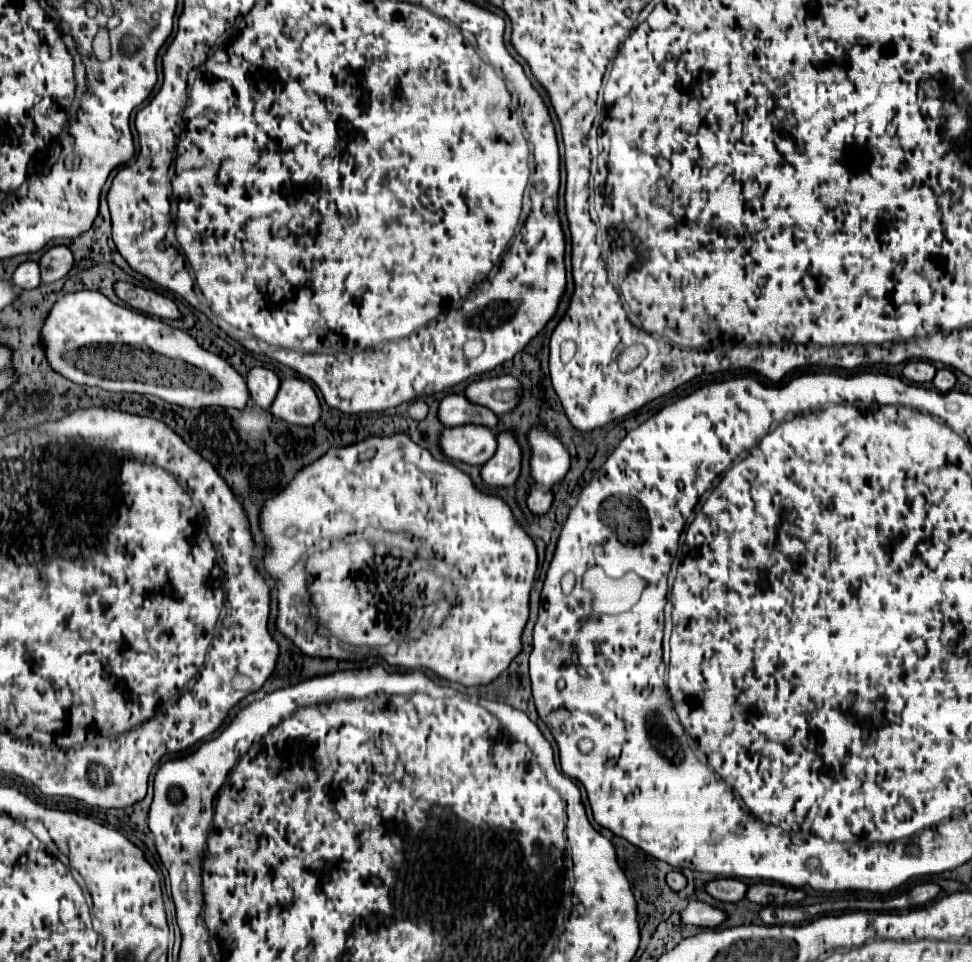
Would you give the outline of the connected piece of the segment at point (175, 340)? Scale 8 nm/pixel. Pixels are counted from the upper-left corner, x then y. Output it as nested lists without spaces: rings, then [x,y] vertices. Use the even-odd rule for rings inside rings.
[[[75,292],[61,296],[47,322],[43,326],[43,346],[47,352],[47,360],[51,368],[75,384],[99,386],[109,392],[137,392],[137,394],[153,394],[169,404],[177,404],[181,408],[205,408],[205,406],[221,406],[221,408],[247,408],[251,406],[251,396],[245,378],[229,366],[221,356],[201,348],[195,338],[187,332],[169,326],[161,318],[145,316],[121,304],[113,304],[101,292]]]

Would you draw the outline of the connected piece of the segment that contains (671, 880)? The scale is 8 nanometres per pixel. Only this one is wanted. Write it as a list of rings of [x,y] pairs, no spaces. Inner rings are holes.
[[[673,870],[673,872],[669,872],[669,876],[667,876],[667,884],[669,884],[673,890],[683,890],[683,888],[687,886],[687,878],[685,878],[679,870]]]

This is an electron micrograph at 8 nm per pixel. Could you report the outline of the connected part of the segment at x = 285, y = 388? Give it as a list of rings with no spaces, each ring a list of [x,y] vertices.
[[[285,378],[277,392],[277,400],[271,404],[271,414],[297,426],[313,426],[321,416],[321,406],[315,390],[301,378]]]

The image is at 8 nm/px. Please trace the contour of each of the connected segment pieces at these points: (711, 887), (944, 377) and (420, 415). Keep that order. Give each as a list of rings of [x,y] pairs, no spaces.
[[[715,878],[705,886],[705,890],[721,902],[739,902],[745,898],[747,884],[737,878]]]
[[[947,368],[937,370],[937,374],[935,374],[935,378],[933,378],[933,384],[935,384],[937,390],[949,392],[949,390],[953,388],[953,384],[955,384],[955,374],[953,374],[951,370],[947,370]]]
[[[417,400],[417,402],[409,404],[407,414],[409,414],[409,418],[413,418],[413,420],[423,420],[423,418],[427,416],[427,404],[421,402],[421,400]]]

